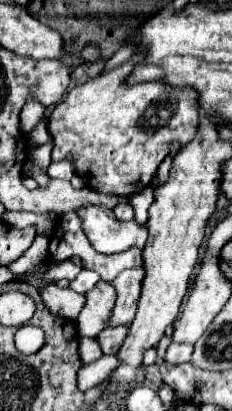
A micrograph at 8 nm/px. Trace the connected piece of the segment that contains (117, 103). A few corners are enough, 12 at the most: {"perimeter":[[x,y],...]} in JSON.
{"perimeter":[[145,60],[75,86],[47,130],[103,194],[145,190],[197,132],[195,90],[127,84]]}

